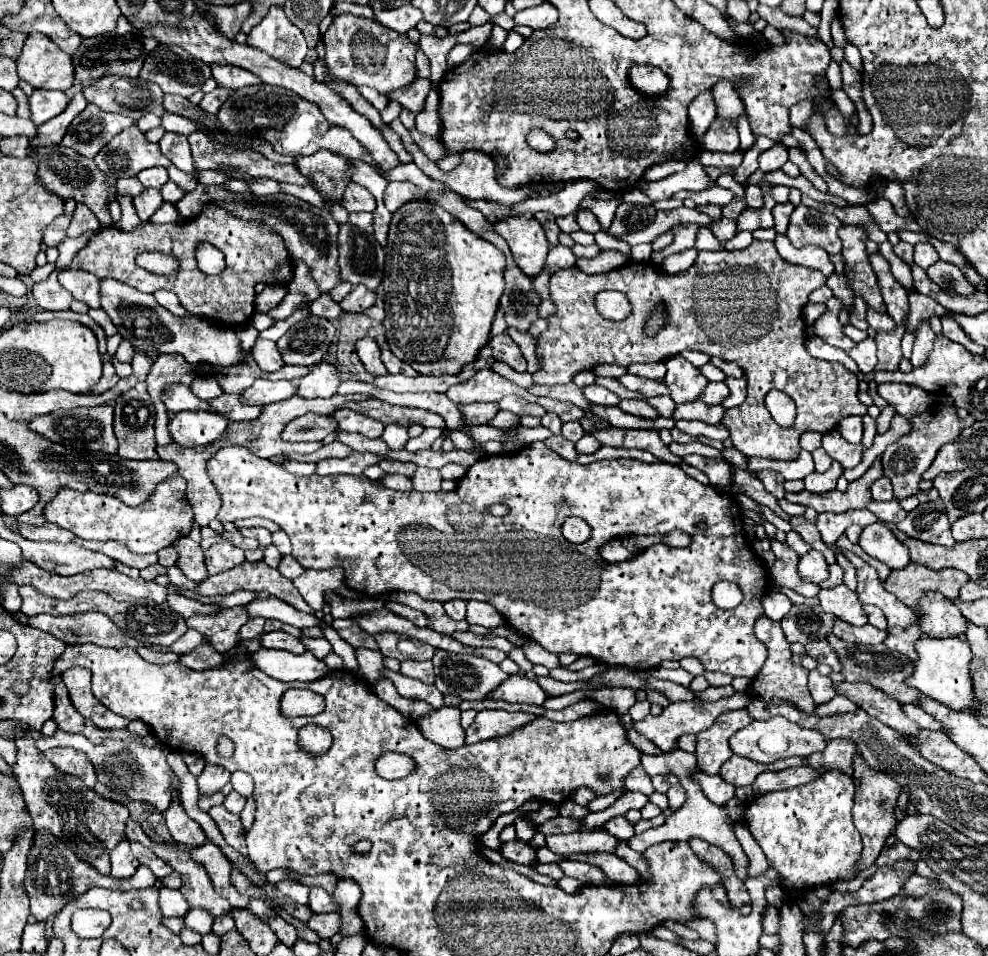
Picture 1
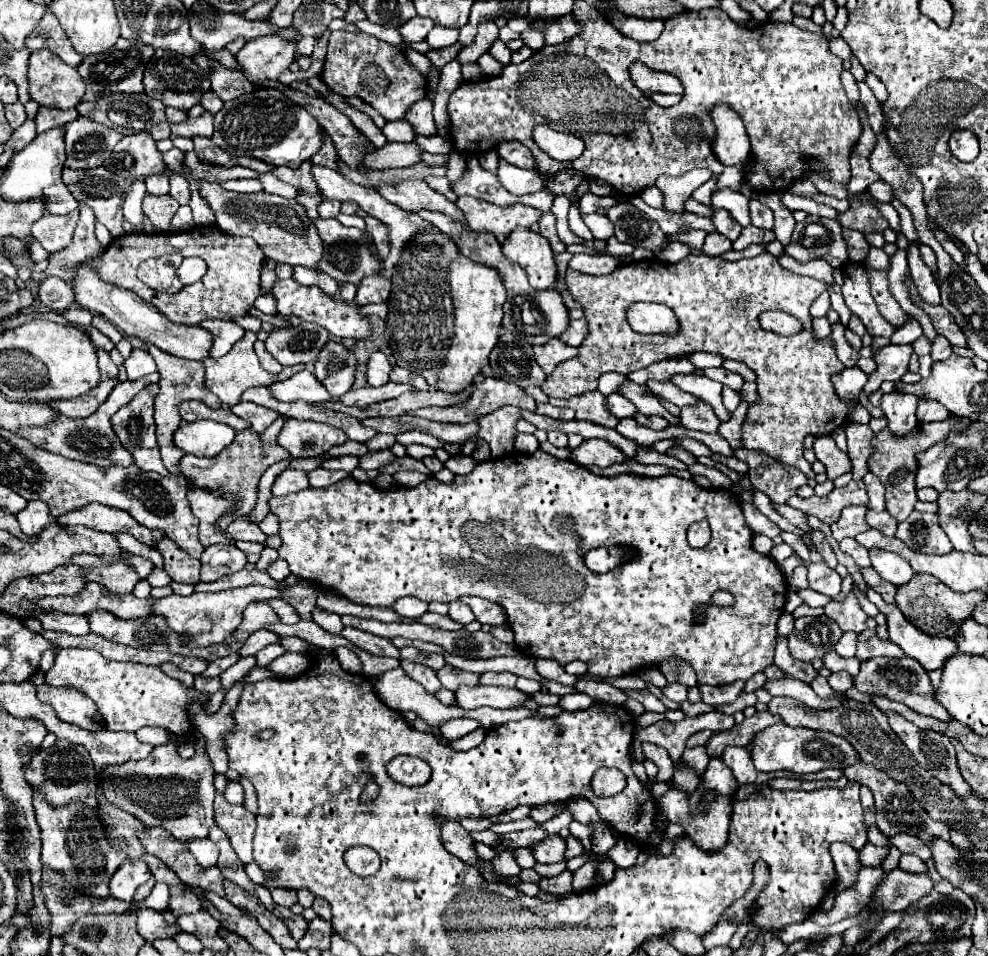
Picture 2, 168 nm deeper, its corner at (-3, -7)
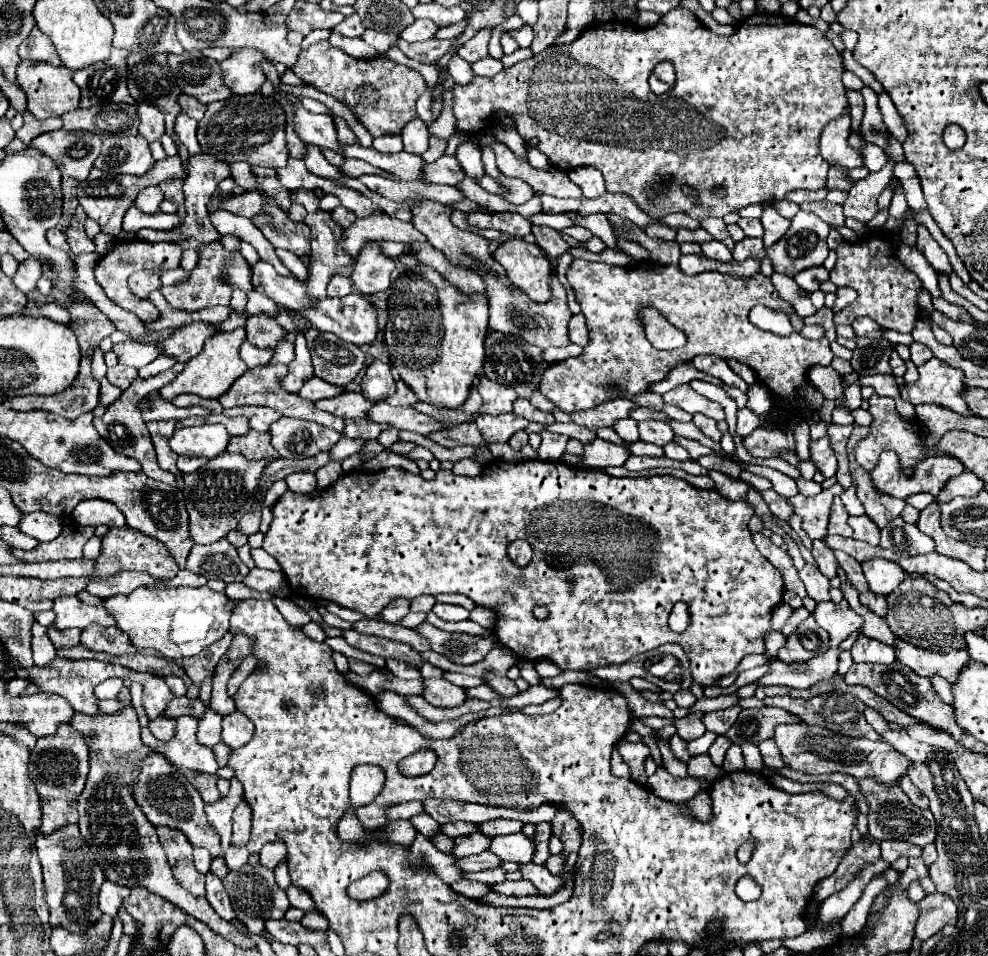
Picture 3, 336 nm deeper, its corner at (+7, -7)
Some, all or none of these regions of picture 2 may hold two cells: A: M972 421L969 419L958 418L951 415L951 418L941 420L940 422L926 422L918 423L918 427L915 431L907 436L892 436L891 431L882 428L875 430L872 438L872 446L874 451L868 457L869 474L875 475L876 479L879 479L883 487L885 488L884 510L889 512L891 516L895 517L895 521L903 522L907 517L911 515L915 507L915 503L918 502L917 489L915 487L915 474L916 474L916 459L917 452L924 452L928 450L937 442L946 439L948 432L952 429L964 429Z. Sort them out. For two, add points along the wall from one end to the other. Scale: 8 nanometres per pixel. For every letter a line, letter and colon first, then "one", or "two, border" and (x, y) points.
A: one

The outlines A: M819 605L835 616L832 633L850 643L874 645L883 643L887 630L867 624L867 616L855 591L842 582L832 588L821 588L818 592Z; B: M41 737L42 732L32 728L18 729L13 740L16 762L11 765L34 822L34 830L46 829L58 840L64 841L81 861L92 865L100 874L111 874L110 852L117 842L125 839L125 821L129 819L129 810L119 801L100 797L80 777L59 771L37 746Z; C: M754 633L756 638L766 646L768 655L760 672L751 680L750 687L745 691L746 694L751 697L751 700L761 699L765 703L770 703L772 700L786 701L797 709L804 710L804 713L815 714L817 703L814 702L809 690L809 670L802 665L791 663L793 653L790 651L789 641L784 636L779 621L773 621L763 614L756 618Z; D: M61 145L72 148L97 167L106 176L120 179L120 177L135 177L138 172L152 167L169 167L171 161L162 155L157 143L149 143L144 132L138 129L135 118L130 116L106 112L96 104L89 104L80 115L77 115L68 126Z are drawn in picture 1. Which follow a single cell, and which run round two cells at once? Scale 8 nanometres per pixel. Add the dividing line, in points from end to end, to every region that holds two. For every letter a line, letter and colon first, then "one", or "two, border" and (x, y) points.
A: two, border (835, 618), (845, 620), (857, 626), (866, 624)
B: one
C: one
D: two, border (134, 124), (118, 132), (92, 158), (91, 162)

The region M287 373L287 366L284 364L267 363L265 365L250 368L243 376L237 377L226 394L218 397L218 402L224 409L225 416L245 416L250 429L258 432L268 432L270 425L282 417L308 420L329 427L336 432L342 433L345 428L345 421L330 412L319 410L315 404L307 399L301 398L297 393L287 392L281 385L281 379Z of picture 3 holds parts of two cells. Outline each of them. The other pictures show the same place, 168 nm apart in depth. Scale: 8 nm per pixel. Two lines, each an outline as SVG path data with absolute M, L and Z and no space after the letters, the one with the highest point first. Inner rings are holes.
M267 363L265 365L250 368L243 376L237 377L231 388L226 394L218 397L218 402L223 409L233 408L234 406L250 405L250 406L266 406L280 412L282 417L295 418L300 420L308 420L329 427L336 432L342 433L345 428L345 421L330 412L319 410L315 404L307 399L301 398L297 393L287 392L281 385L281 379L287 373L287 366L284 364Z
M234 406L233 408L224 409L224 413L225 416L230 417L245 416L250 429L258 432L268 432L270 425L279 418L282 418L280 412L266 406Z

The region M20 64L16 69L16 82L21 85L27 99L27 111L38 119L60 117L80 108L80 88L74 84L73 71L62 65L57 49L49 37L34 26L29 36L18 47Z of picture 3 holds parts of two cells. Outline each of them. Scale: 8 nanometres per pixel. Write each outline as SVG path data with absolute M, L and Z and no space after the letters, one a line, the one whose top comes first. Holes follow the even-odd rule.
M34 26L29 36L18 47L18 54L22 60L35 60L38 63L62 66L62 61L49 37Z
M20 60L16 69L16 82L21 85L27 99L27 111L38 119L60 117L80 108L80 88L74 84L73 71L66 66L53 66L35 60Z

